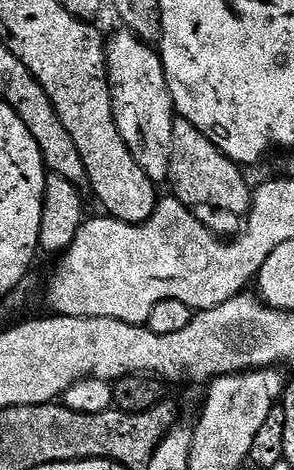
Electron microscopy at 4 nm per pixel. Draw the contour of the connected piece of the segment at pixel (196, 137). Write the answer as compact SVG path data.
M180 119L174 120L173 154L171 155L171 163L169 164L168 184L170 186L173 185L171 193L178 201L190 207L210 205L211 208L222 209L225 213L248 214L251 204L251 185L245 182L245 177L241 173L244 173L242 166L238 165L236 161L231 160L227 155L220 153L195 126Z

